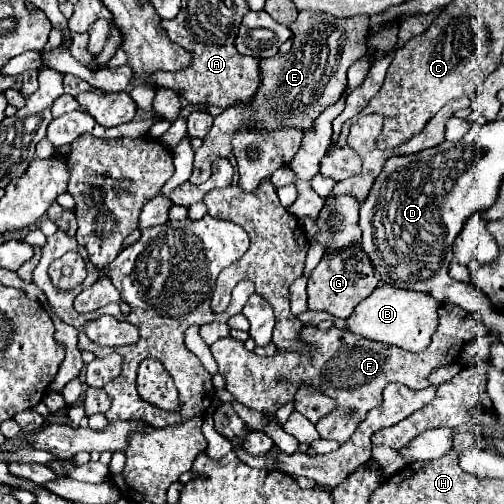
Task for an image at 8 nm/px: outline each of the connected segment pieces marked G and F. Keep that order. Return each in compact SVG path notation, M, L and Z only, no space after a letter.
M354 242L352 246L346 246L342 250L326 252L320 260L320 264L314 268L314 272L308 278L308 308L310 310L324 310L330 312L336 318L348 318L352 310L376 290L380 278L374 272L374 266L364 254L362 242Z
M442 304L440 306L440 326L434 332L430 346L424 352L418 352L418 354L416 352L408 352L408 350L400 350L398 346L384 346L382 342L368 342L368 338L356 338L356 334L348 334L348 330L340 330L336 326L332 326L330 330L324 330L324 332L314 328L314 326L302 328L302 340L312 344L312 354L300 354L300 352L294 352L294 350L278 350L272 358L266 358L266 356L258 356L254 352L248 352L244 348L244 344L234 340L232 336L214 342L210 346L210 350L212 350L212 356L214 356L216 364L218 364L220 374L226 380L226 390L232 392L236 396L236 400L242 402L248 408L254 408L254 410L260 410L260 412L276 412L282 404L294 400L294 394L296 394L298 386L304 380L306 380L306 384L312 384L320 392L324 392L330 398L334 398L336 400L336 410L332 414L320 418L316 428L318 428L322 438L336 440L338 444L344 444L344 442L348 442L348 438L352 438L352 434L356 432L356 426L366 418L368 410L380 406L382 390L386 388L386 384L402 382L402 384L410 386L412 390L422 390L422 388L430 386L428 376L434 370L454 364L460 358L460 354L462 354L466 344L470 344L472 340L476 340L480 336L486 336L489 332L481 321L474 320L464 308L452 306L452 304Z

